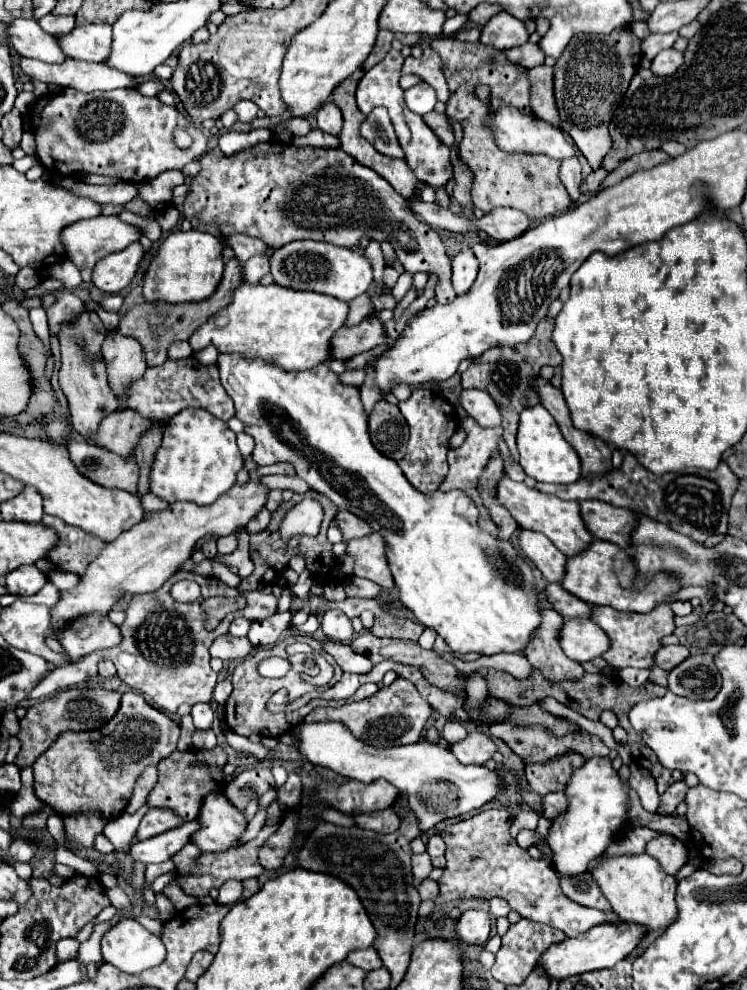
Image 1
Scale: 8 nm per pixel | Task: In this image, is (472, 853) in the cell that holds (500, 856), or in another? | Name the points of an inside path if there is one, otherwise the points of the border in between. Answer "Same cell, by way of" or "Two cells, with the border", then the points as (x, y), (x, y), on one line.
Same cell, by way of (486, 854)

